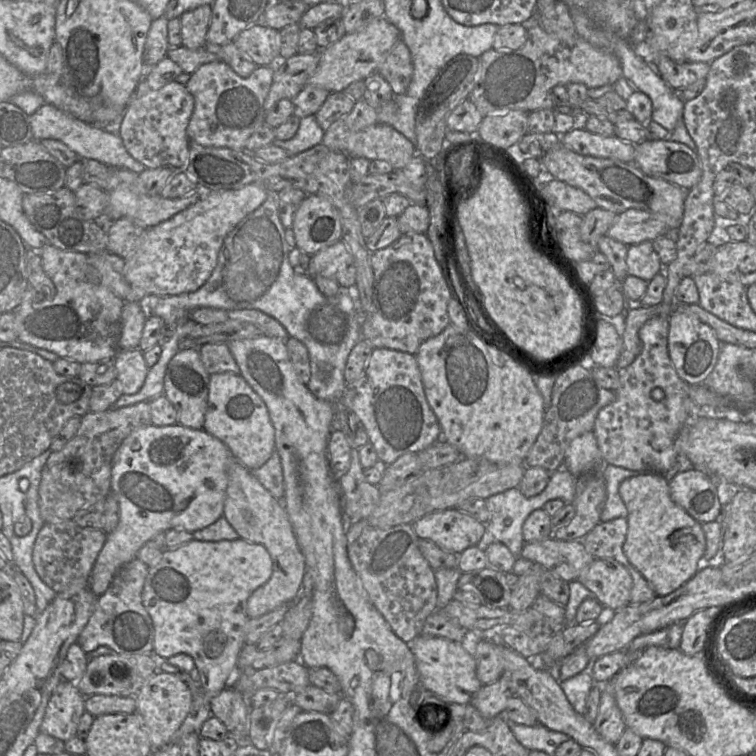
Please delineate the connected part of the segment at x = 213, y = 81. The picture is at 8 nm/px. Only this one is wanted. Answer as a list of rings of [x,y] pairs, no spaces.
[[[222,60],[200,66],[185,85],[195,101],[187,127],[190,141],[205,147],[244,150],[249,137],[265,123],[264,102],[273,77],[270,66],[257,66],[248,77],[241,77]]]

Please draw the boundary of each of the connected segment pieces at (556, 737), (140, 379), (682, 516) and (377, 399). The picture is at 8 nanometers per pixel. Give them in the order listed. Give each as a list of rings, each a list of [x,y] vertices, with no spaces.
[[[539,723],[534,726],[511,724],[511,730],[526,749],[548,755],[554,755],[558,746],[570,739],[568,735],[549,730]]]
[[[133,349],[119,351],[113,359],[116,368],[116,381],[123,395],[136,394],[143,386],[149,367],[143,357],[143,351]]]
[[[640,473],[620,483],[619,494],[627,508],[628,531],[623,551],[630,563],[645,577],[657,596],[666,596],[688,582],[702,567],[706,537],[702,524],[670,497],[668,481],[663,475]]]
[[[374,348],[363,374],[346,384],[339,402],[361,420],[369,443],[386,465],[406,453],[419,453],[441,439],[441,428],[427,402],[415,354]]]

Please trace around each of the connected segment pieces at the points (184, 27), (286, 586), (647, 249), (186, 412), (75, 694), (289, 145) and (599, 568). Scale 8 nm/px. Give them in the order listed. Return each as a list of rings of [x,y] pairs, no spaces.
[[[211,4],[199,6],[181,15],[181,38],[183,47],[196,50],[205,46],[211,17]]]
[[[234,457],[228,463],[228,486],[224,503],[223,517],[246,541],[261,544],[269,552],[273,571],[269,580],[258,587],[249,597],[246,614],[250,619],[260,617],[284,603],[294,602],[300,594],[303,576],[306,572],[303,555],[293,527],[285,511],[284,504],[274,498]]]
[[[652,241],[628,246],[626,263],[628,275],[646,281],[652,280],[663,269],[660,258],[653,248]]]
[[[182,349],[170,360],[164,376],[163,395],[177,412],[177,424],[192,429],[203,429],[208,405],[209,378],[198,349]]]
[[[62,680],[49,699],[40,733],[64,742],[75,737],[80,718],[86,711],[85,699],[76,683]]]
[[[314,115],[300,118],[300,125],[295,136],[289,140],[274,139],[275,146],[286,150],[290,155],[296,155],[321,144],[324,136]]]
[[[595,558],[577,581],[608,609],[618,611],[630,604],[632,577],[622,564],[613,559]]]

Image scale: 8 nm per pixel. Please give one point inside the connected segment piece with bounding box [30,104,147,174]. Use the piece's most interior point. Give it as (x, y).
(89, 141)

